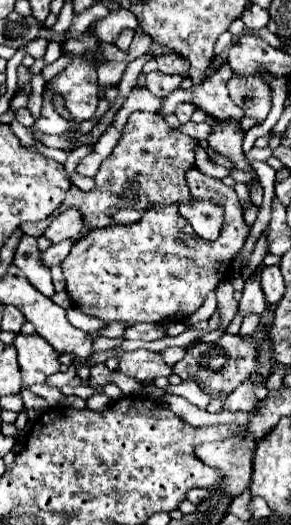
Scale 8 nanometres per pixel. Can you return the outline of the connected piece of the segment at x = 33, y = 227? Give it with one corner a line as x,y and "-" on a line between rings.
54,214
48,218
48,220
42,220
42,222
24,222
20,228
24,230
24,234
32,234
32,236
42,236
46,232
46,228
50,226
50,222
54,220

